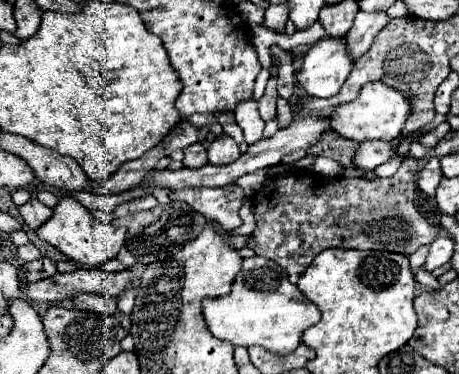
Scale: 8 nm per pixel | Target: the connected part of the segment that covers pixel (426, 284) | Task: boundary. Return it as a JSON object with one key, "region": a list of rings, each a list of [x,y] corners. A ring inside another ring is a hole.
{"region":[[[423,266],[415,270],[415,280],[417,280],[425,290],[437,290],[437,288],[439,288],[439,284],[437,284],[435,276],[431,276],[429,272],[425,272],[425,268],[423,268]]]}

